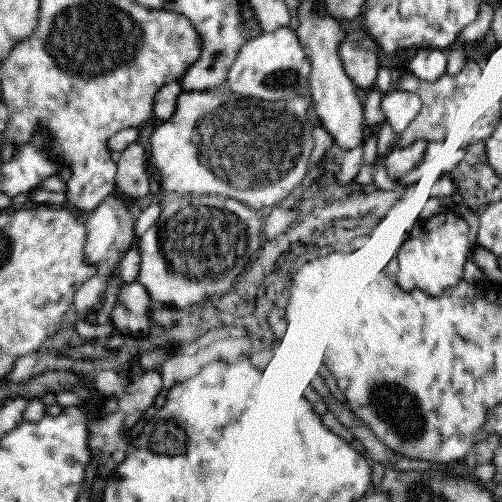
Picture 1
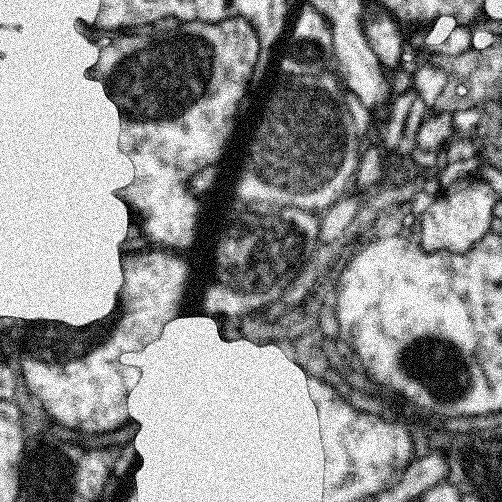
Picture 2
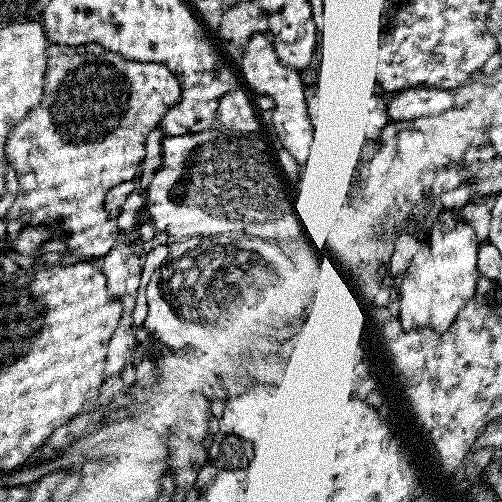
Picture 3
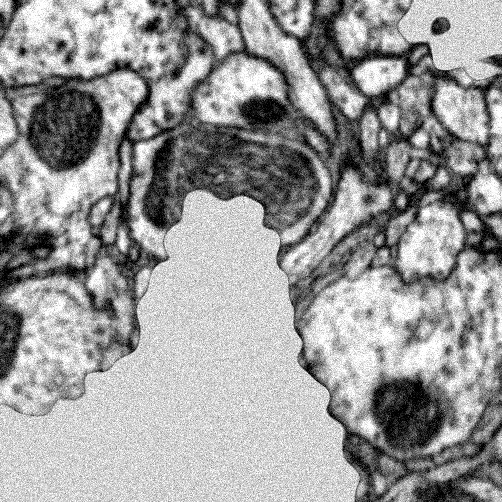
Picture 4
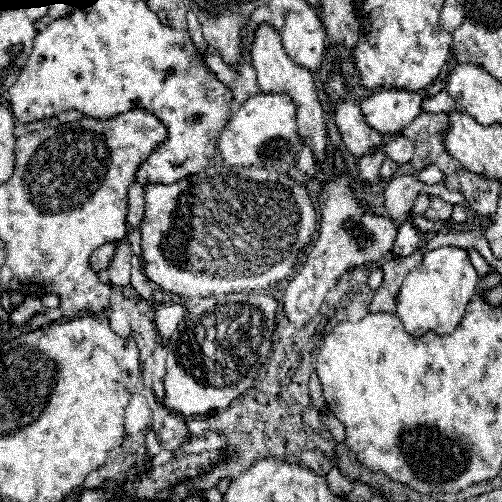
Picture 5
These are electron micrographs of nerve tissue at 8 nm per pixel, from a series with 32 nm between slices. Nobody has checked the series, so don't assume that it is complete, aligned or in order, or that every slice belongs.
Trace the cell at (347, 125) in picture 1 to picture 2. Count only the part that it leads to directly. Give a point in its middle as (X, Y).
(338, 2)

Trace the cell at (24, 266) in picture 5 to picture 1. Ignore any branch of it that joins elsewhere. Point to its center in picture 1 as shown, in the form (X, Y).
(98, 61)

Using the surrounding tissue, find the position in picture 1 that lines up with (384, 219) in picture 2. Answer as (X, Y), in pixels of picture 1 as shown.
(334, 235)

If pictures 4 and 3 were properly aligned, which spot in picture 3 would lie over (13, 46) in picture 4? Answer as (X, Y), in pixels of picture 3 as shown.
(69, 2)

